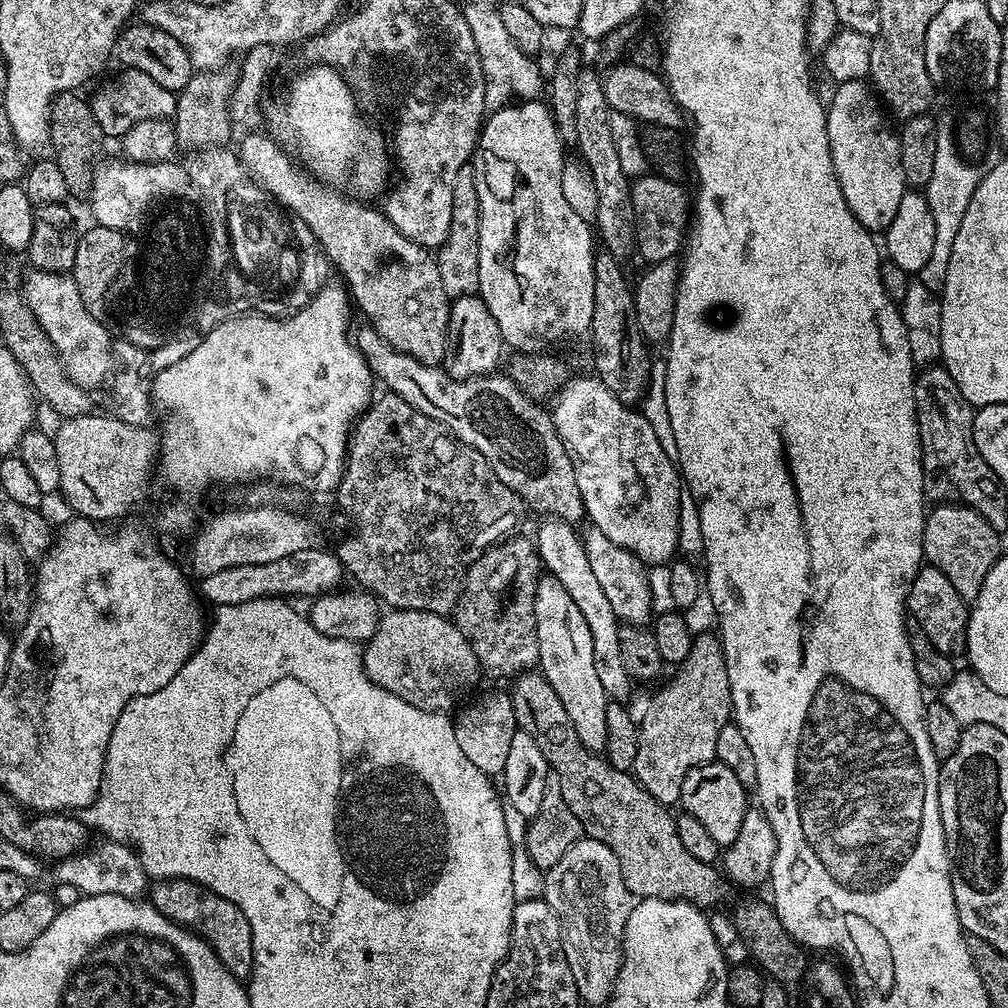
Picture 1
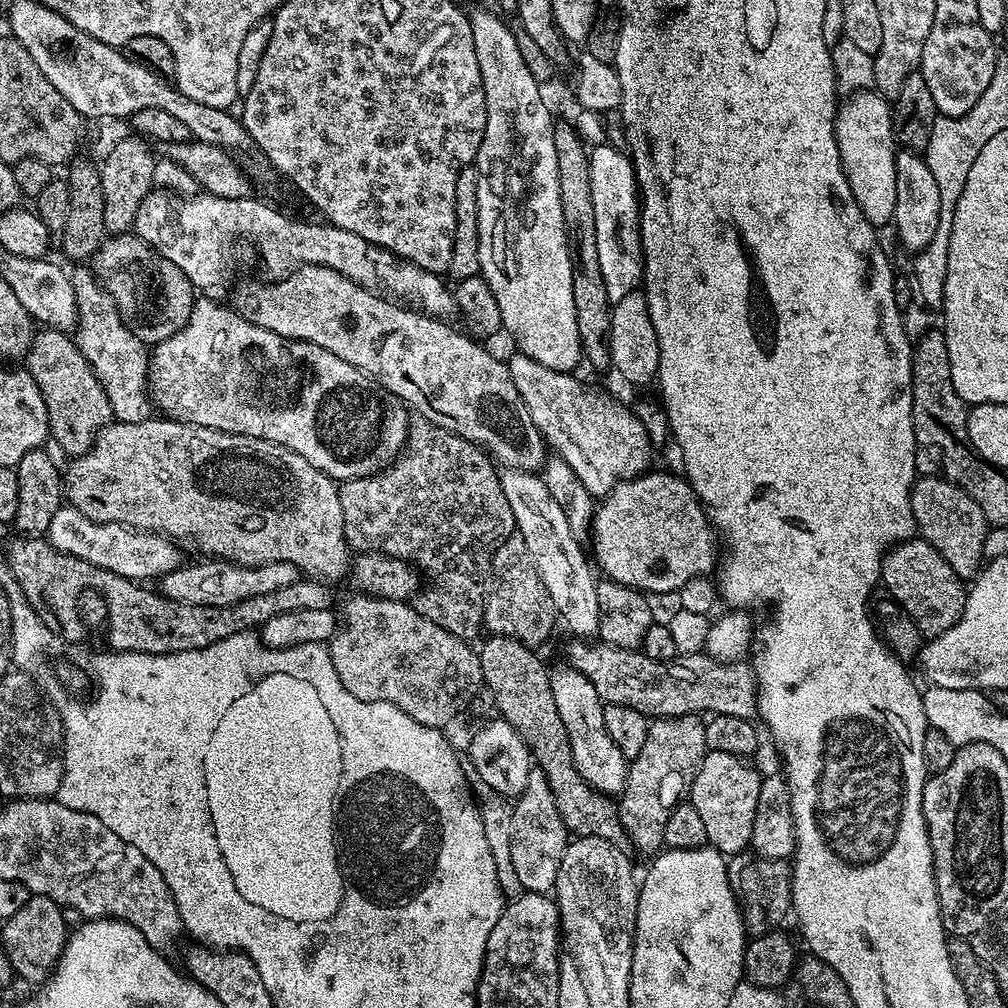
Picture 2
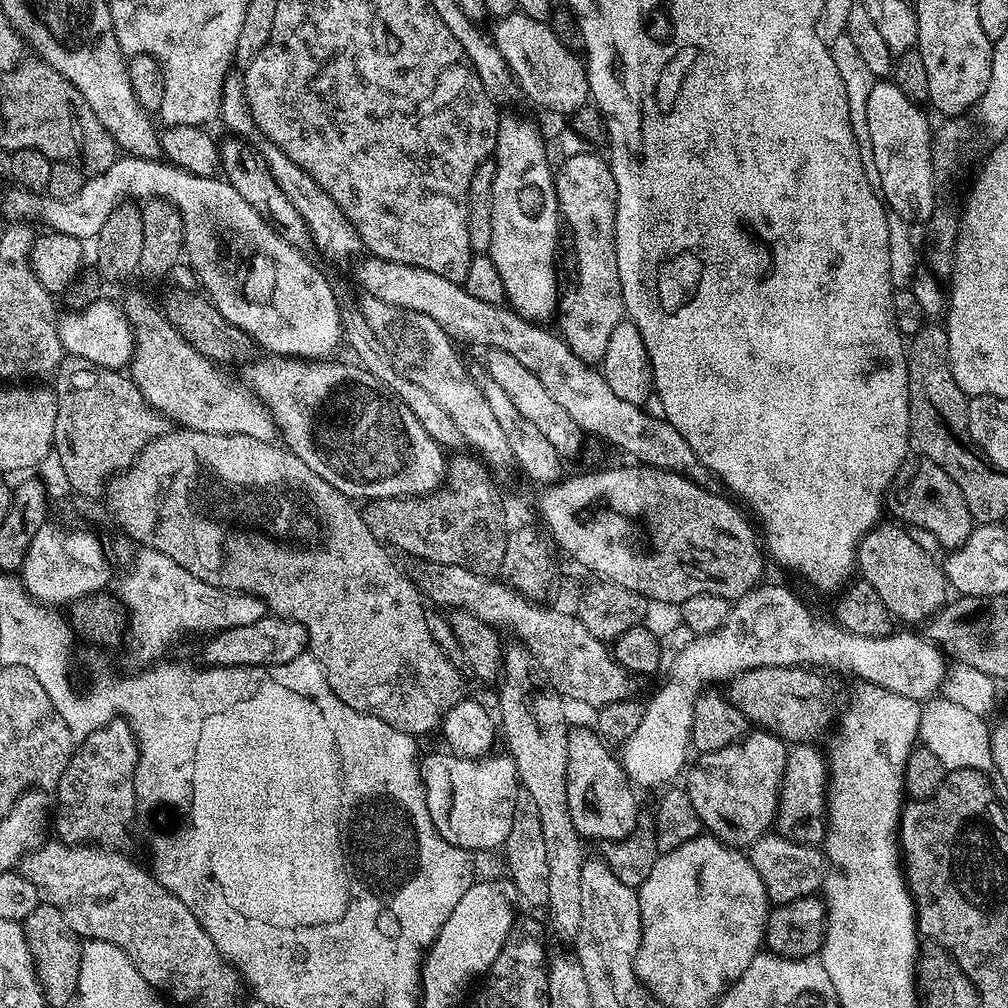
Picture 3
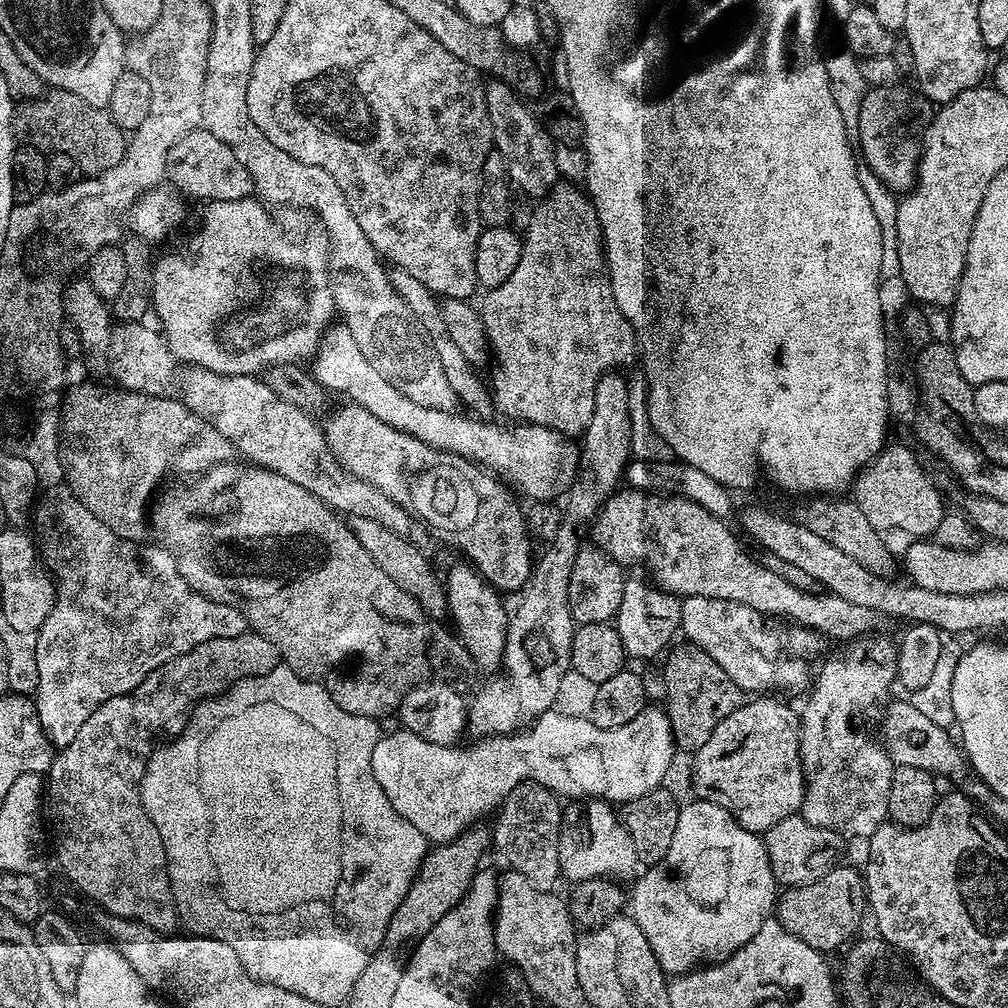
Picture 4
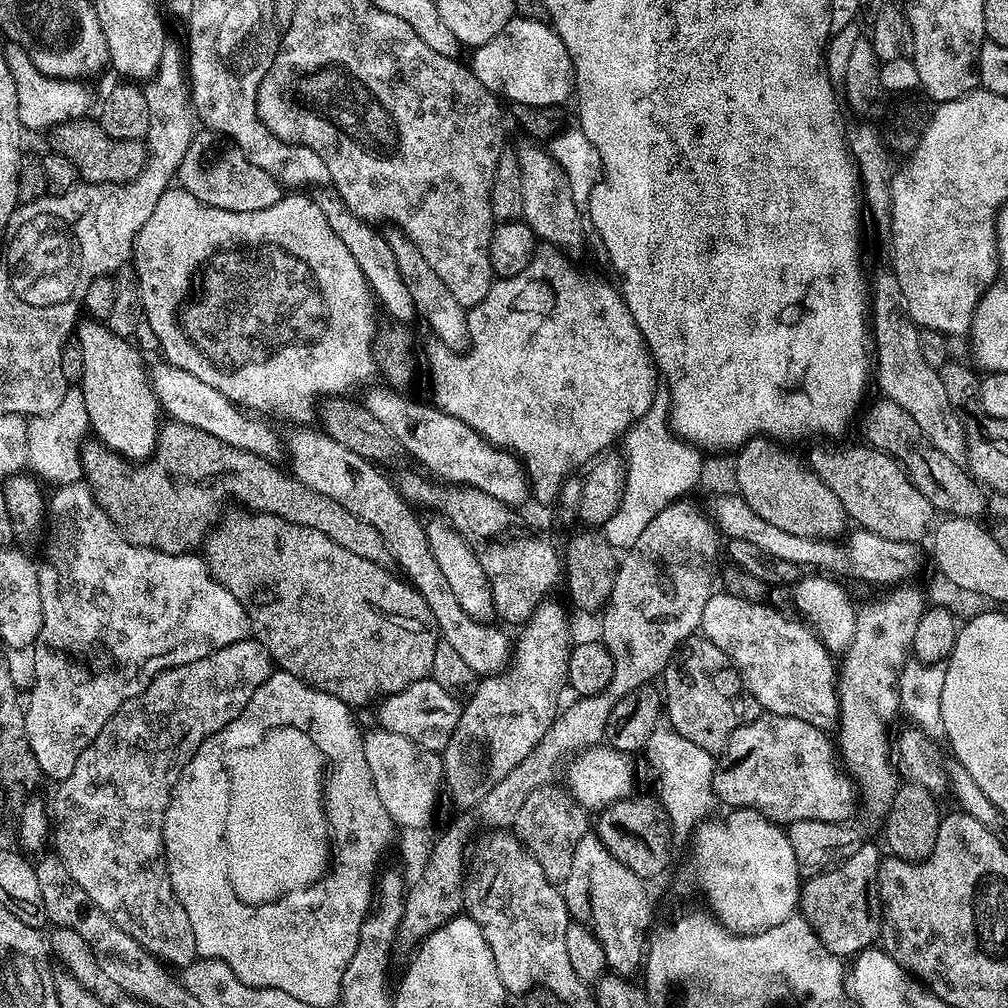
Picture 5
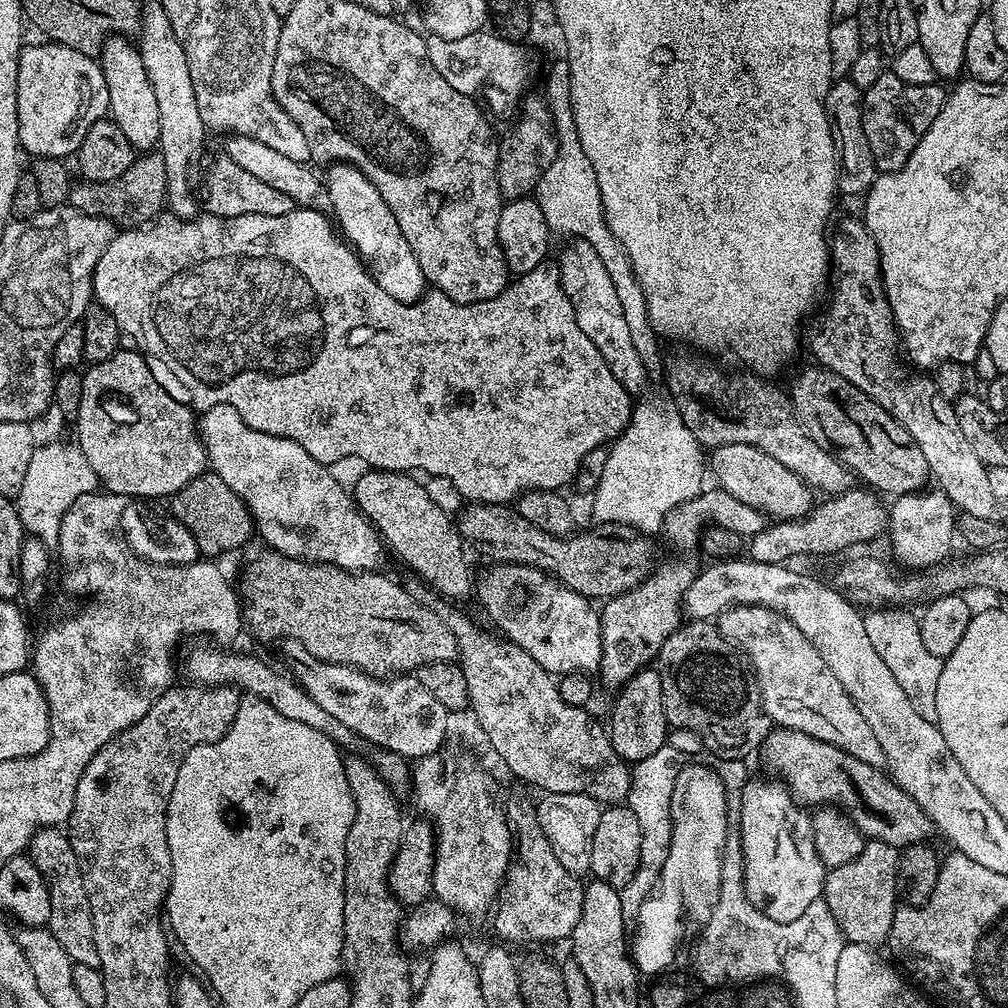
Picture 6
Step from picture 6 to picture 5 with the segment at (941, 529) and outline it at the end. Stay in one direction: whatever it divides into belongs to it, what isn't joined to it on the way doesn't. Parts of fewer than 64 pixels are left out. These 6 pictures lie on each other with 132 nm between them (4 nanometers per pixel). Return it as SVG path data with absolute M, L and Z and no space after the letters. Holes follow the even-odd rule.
M908 583L889 587L885 596L880 596L869 604L859 605L855 642L852 643L844 668L842 664L843 675L845 672L848 677L845 680L843 677L838 684L840 699L844 703L840 724L841 730L844 730L844 748L848 751L849 758L856 760L857 766L870 780L870 792L881 806L891 804L896 797L898 772L890 755L890 738L888 740L884 734L880 716L887 711L897 711L900 705L898 673L904 667L910 645L914 642L914 632L926 609L923 594Z

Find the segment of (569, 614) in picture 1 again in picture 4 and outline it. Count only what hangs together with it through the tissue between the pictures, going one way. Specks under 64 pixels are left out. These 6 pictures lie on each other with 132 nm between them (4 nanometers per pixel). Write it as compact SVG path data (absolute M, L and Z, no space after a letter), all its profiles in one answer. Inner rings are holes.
M589 799L581 803L581 808L572 808L563 813L558 862L560 874L565 881L572 880L573 885L587 880L609 880L624 882L624 879L635 877L638 872L638 861L634 842L624 828L624 821L617 809L603 799Z

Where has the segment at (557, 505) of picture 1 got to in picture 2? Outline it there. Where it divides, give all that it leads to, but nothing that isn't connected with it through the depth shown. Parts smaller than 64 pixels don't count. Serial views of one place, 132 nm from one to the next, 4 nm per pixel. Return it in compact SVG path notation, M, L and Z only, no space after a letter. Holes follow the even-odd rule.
M301 264L295 272L291 272L284 279L267 283L240 284L237 286L234 307L239 316L254 322L254 326L262 326L266 330L278 334L289 342L313 344L322 350L330 350L330 354L338 354L338 358L342 358L342 362L350 362L350 366L358 366L358 370L370 374L370 378L374 378L379 384L386 386L386 390L390 390L390 394L394 394L404 401L415 415L425 416L430 422L434 422L438 426L442 426L446 430L466 438L471 444L477 444L499 465L534 473L539 473L543 469L546 459L544 437L540 435L540 431L534 426L534 422L530 418L530 410L526 410L526 402L522 402L522 394L518 394L518 390L514 386L514 378L510 378L507 363L503 359L499 360L494 353L487 352L480 345L483 343L479 339L473 338L467 331L464 331L464 333L459 332L456 328L451 328L448 325L451 323L445 322L443 319L435 316L425 316L423 312L413 310L411 307L405 306L403 303L397 302L381 293L371 292L369 288L364 288L358 282L346 278L346 274L338 274L338 270L330 270L321 264Z

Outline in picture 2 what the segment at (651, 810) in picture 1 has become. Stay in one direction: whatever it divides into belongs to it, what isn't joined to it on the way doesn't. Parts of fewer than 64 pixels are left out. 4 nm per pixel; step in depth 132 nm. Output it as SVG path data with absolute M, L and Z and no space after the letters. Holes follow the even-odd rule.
M489 635L487 639L478 648L484 688L492 695L500 711L497 713L506 722L510 722L510 726L514 726L514 730L528 745L535 763L543 770L565 828L577 837L597 836L613 842L623 841L626 835L617 805L595 792L574 766L566 726L562 726L562 718L558 718L558 706L554 706L550 668L536 657L537 653L533 649L527 648L520 640L494 635Z

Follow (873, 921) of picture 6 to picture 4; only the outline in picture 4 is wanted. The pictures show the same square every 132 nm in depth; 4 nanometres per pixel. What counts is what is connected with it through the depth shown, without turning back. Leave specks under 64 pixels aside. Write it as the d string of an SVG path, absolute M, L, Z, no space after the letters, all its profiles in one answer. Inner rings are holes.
M844 867L830 870L830 874L818 878L818 882L787 889L774 909L775 919L785 930L823 954L831 954L835 948L843 949L860 932L864 912L866 916L864 877L857 869L855 872Z

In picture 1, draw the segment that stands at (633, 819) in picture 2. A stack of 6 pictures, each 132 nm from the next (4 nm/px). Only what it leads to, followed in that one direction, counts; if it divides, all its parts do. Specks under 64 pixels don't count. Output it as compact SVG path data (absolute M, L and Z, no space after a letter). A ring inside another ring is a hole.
M697 635L692 641L689 656L675 669L672 681L649 702L644 713L639 713L639 748L633 766L633 775L640 785L660 804L675 805L680 798L685 774L698 765L711 763L716 757L718 733L732 716L730 678L726 674L724 651L719 635Z

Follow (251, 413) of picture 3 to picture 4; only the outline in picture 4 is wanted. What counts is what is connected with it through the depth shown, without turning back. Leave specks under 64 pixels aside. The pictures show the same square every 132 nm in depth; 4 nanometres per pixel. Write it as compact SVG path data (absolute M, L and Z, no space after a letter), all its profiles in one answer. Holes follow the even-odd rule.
M195 366L189 367L184 376L184 393L182 399L185 406L198 418L210 422L218 434L222 434L232 444L237 453L240 452L245 461L253 465L269 468L274 474L282 474L290 478L290 482L298 482L302 490L310 490L322 503L345 517L357 516L358 518L371 518L373 522L382 522L386 530L394 530L394 534L407 536L413 544L423 545L425 529L406 511L398 502L386 498L382 490L376 486L370 486L370 482L362 482L362 478L352 476L334 458L330 446L326 442L323 429L319 423L315 424L313 417L307 412L303 412L298 406L286 402L270 386L256 376L223 376L214 374L214 370L206 370Z

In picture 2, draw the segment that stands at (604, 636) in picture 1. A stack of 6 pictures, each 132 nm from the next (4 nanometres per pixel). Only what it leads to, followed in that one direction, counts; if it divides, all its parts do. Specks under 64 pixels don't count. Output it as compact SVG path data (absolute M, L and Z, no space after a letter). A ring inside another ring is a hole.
M501 467L499 474L502 494L506 494L506 502L510 502L514 514L515 531L526 542L526 550L542 578L542 586L546 586L550 594L557 617L576 635L573 637L595 637L600 630L600 603L596 589L598 580L592 577L594 568L589 553L585 549L584 553L580 549L583 548L581 541L570 534L566 514L562 514L550 490L546 490L543 475L506 467Z

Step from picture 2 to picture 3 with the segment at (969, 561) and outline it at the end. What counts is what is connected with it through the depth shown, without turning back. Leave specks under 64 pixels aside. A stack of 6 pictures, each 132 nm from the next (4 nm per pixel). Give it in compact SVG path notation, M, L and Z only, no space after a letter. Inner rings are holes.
M916 456L905 460L896 475L892 478L892 485L888 488L886 508L893 512L895 519L901 525L921 528L929 532L944 550L955 550L959 544L966 542L972 533L974 521L970 510L966 506L966 498L962 498L962 490L958 490L958 482L925 456Z

